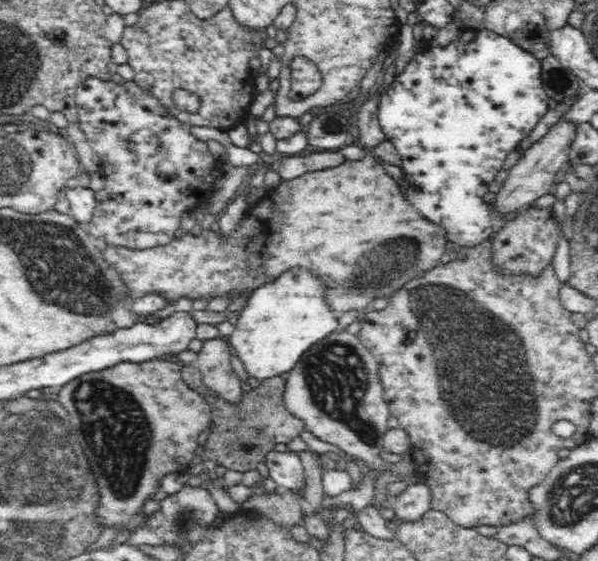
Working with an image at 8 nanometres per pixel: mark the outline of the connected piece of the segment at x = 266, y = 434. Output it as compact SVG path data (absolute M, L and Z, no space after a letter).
M284 375L258 380L258 385L242 391L238 405L230 405L215 394L210 402L211 408L216 407L216 411L213 409L214 424L204 446L204 455L227 470L244 473L256 469L258 463L264 463L268 450L284 447L300 435L304 422L284 408L282 395L285 385Z

